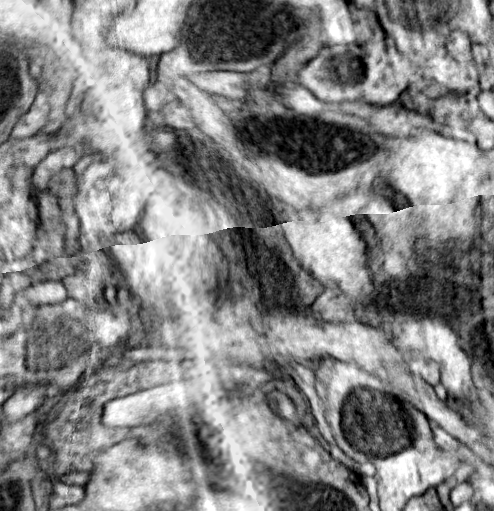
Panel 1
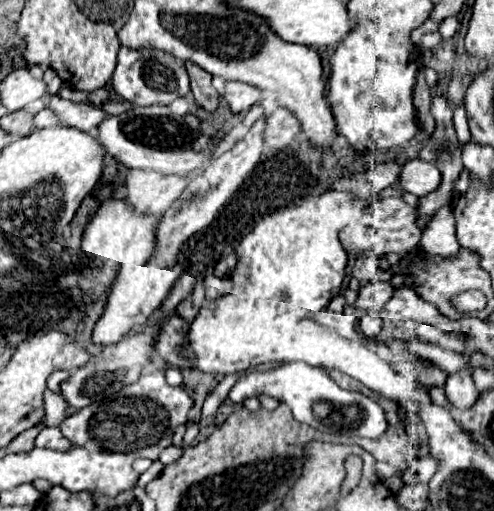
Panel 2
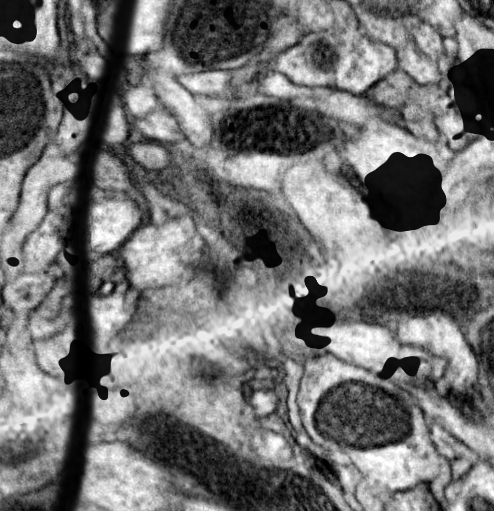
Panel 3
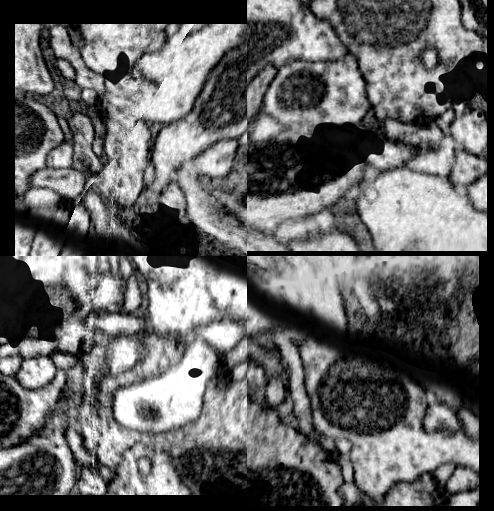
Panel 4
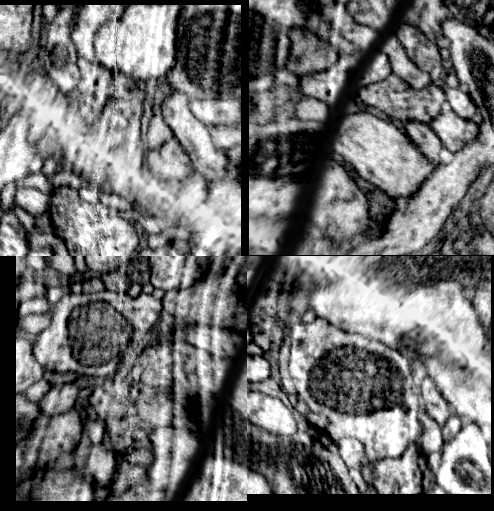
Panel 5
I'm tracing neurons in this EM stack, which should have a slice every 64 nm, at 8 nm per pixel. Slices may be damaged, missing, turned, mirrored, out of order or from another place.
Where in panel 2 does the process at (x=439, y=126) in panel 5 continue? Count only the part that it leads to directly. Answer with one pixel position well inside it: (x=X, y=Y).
(x=18, y=123)

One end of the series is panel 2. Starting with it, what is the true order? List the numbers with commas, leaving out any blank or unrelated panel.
2, 4, 1, 3, 5

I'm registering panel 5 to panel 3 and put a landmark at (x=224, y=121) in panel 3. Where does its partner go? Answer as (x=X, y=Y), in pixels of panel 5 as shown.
(x=262, y=147)

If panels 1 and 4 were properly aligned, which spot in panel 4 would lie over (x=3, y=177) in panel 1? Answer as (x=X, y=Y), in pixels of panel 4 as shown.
(x=47, y=204)

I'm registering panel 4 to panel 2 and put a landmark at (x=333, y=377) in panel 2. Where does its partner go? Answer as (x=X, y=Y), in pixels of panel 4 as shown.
(x=164, y=361)

